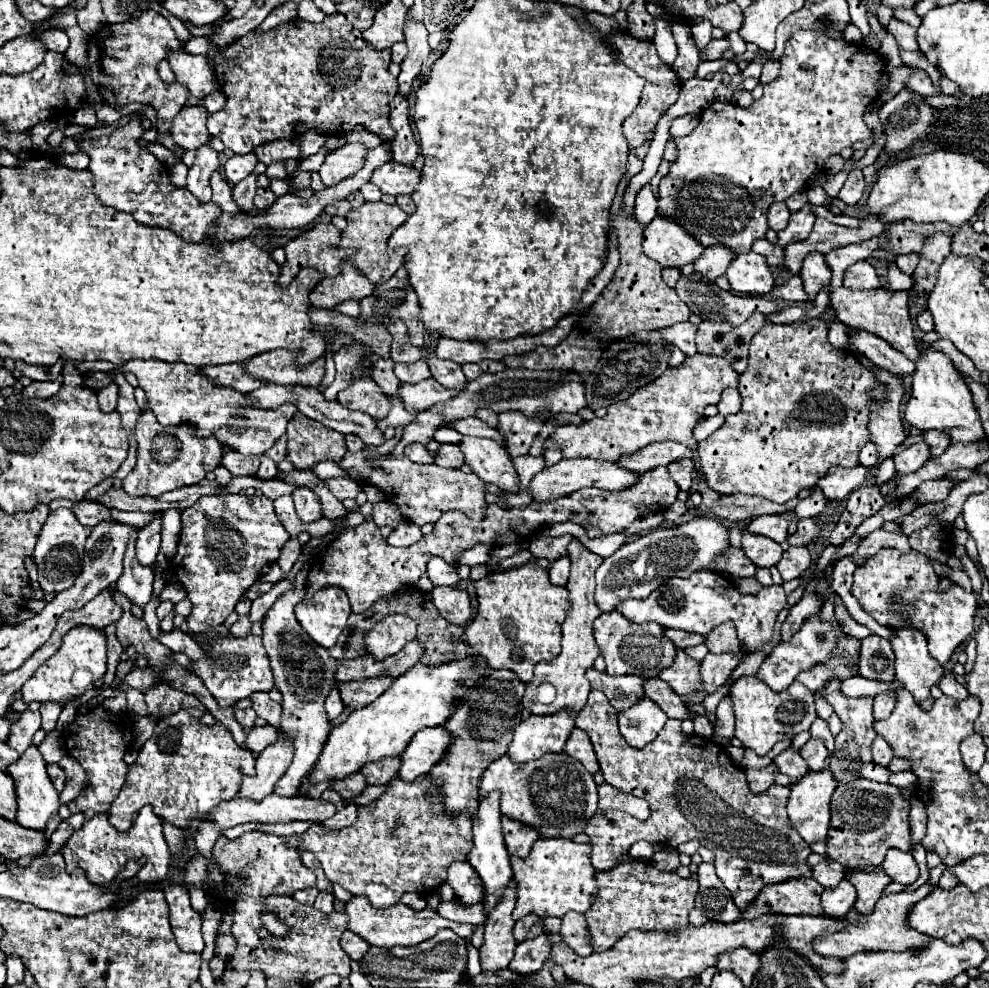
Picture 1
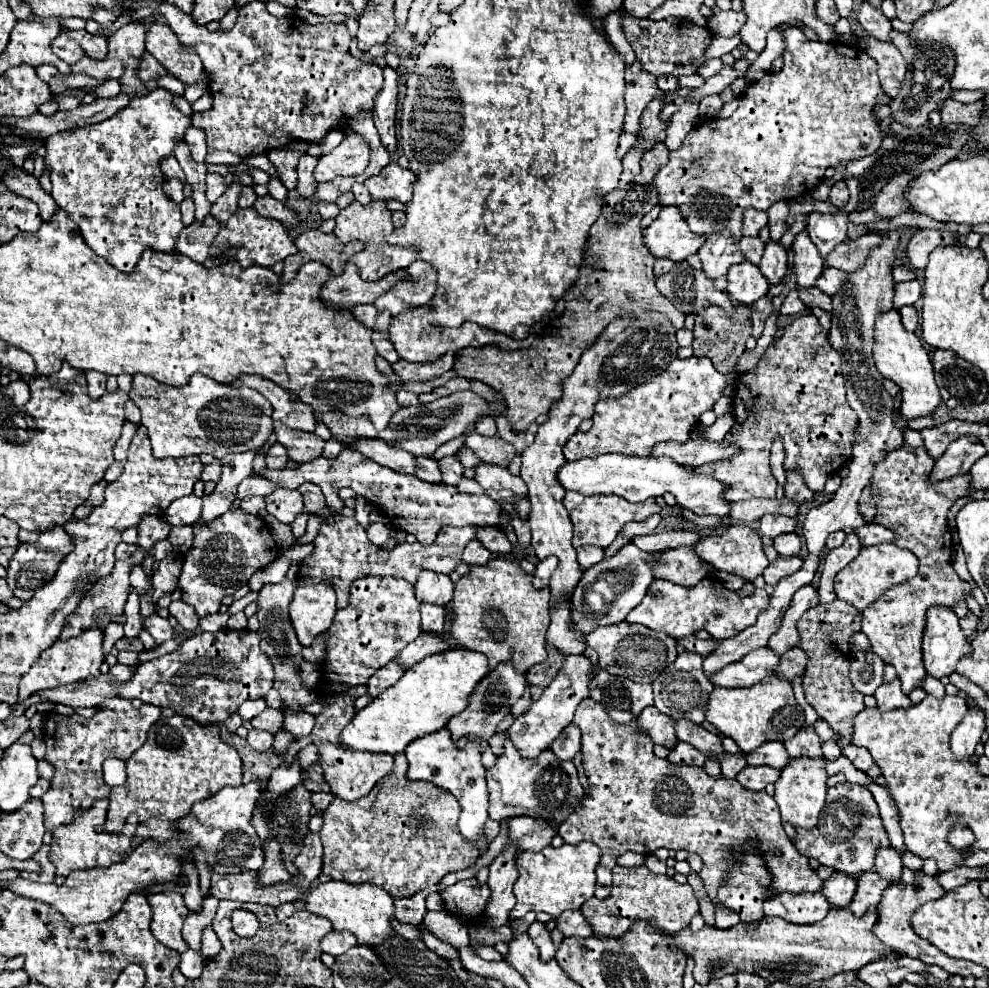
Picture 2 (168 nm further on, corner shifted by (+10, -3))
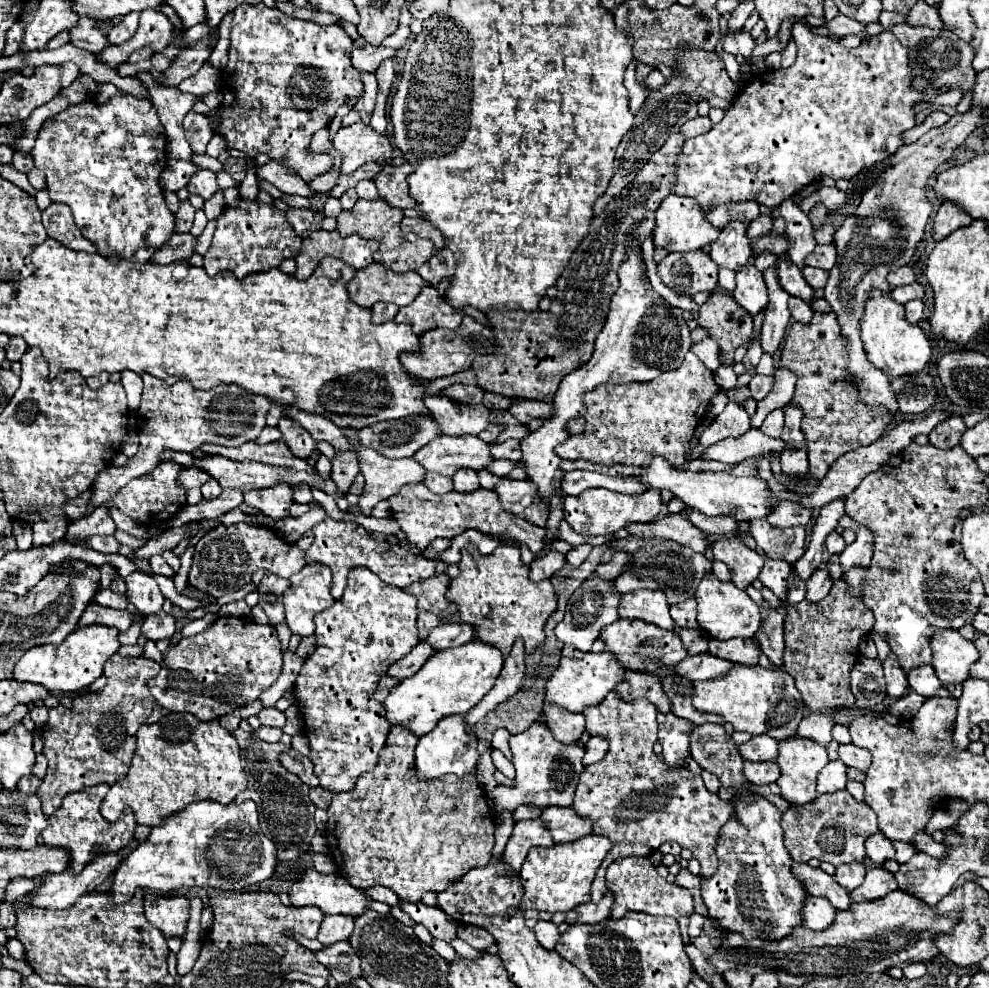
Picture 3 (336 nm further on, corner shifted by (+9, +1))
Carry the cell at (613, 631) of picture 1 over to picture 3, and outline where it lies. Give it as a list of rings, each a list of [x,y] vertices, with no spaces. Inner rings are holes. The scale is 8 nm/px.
[[[618,619],[616,623],[606,625],[602,629],[600,637],[604,639],[608,651],[614,651],[614,655],[618,655],[618,659],[622,659],[622,663],[630,663],[630,667],[634,667],[634,671],[640,671],[640,673],[654,671],[662,665],[674,665],[688,655],[686,647],[682,645],[680,637],[674,631],[666,631],[666,629],[662,629],[654,623],[646,623],[646,621]]]

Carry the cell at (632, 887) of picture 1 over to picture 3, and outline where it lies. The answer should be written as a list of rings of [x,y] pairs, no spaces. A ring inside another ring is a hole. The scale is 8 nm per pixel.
[[[624,857],[614,861],[606,873],[606,887],[614,893],[612,917],[622,917],[630,911],[642,911],[650,915],[668,915],[668,917],[688,917],[692,915],[692,899],[682,887],[668,883],[656,873],[656,867],[648,857]]]

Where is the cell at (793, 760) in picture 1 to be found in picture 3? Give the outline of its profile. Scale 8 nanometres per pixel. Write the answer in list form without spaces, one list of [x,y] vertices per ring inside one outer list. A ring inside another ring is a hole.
[[[758,735],[748,743],[738,745],[738,749],[746,761],[770,761],[778,755],[778,741],[770,739],[768,735]]]

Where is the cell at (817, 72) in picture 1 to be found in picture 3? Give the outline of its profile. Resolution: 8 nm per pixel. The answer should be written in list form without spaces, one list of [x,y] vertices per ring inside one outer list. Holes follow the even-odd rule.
[[[796,23],[792,29],[792,37],[796,41],[798,47],[798,57],[796,63],[788,69],[778,69],[778,71],[770,71],[770,73],[762,73],[762,75],[754,75],[750,85],[744,85],[740,95],[736,97],[734,105],[726,111],[724,119],[720,123],[716,123],[708,133],[698,135],[694,139],[686,139],[682,155],[678,157],[678,171],[676,171],[676,195],[682,197],[694,197],[700,207],[706,207],[710,203],[718,205],[718,203],[726,203],[726,201],[742,201],[742,199],[754,199],[760,205],[766,207],[776,207],[782,203],[782,199],[792,197],[800,187],[806,187],[810,183],[814,183],[818,177],[834,177],[834,179],[852,179],[854,175],[858,175],[862,169],[872,167],[876,163],[882,163],[884,159],[888,159],[890,155],[894,155],[898,151],[898,147],[904,145],[902,141],[902,133],[912,129],[916,125],[916,113],[914,113],[914,105],[918,103],[928,103],[932,101],[936,95],[950,91],[950,87],[940,87],[940,89],[926,89],[926,91],[916,91],[912,89],[912,71],[910,71],[910,61],[908,61],[908,49],[904,45],[898,43],[898,39],[894,39],[894,35],[890,31],[882,31],[876,37],[864,39],[858,47],[854,49],[846,49],[840,43],[836,43],[830,37],[822,37],[812,33],[806,25]]]

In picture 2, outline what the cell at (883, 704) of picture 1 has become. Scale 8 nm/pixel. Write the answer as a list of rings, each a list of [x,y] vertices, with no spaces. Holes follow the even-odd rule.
[[[895,679],[891,683],[883,683],[881,687],[877,687],[875,699],[877,699],[879,711],[889,711],[893,707],[909,707],[911,705],[909,697],[903,695],[903,691],[901,691],[899,679]]]

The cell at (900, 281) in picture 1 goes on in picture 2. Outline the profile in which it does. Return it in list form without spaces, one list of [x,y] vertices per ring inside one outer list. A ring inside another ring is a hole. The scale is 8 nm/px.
[[[917,279],[895,283],[895,297],[893,297],[895,309],[901,309],[903,305],[915,305],[919,297],[921,297],[921,283]]]

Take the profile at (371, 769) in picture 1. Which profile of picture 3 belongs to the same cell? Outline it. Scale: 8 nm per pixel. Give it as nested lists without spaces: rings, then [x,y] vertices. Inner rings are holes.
[[[354,567],[348,573],[344,595],[334,601],[332,607],[316,615],[316,651],[304,661],[294,683],[294,695],[304,719],[304,735],[308,737],[310,745],[308,759],[314,763],[314,775],[320,779],[320,787],[332,793],[350,791],[358,775],[376,767],[378,753],[390,731],[390,723],[386,719],[386,707],[374,699],[374,691],[378,689],[378,683],[386,675],[388,667],[406,657],[412,647],[418,645],[416,615],[418,609],[414,597],[406,595],[398,587],[382,583],[382,579],[378,579],[378,575],[366,567]]]

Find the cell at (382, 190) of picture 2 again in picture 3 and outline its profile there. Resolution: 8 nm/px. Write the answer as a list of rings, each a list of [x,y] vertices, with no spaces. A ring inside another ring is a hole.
[[[404,163],[400,167],[384,165],[384,169],[376,175],[374,183],[378,187],[378,193],[384,201],[388,201],[392,207],[398,209],[414,209],[416,201],[408,193],[408,183],[406,177],[414,171],[410,163]]]

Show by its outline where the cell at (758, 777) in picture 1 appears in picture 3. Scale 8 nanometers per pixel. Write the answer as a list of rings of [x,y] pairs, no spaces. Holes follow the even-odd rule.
[[[762,761],[762,763],[744,763],[744,775],[750,783],[756,785],[770,785],[776,783],[780,777],[780,767],[776,761]]]

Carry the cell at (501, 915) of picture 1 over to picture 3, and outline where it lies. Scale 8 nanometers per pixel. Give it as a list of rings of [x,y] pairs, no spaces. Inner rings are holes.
[[[532,819],[532,821],[518,821],[514,825],[512,837],[504,849],[502,859],[510,865],[512,873],[520,871],[520,865],[524,863],[526,855],[530,849],[534,847],[552,847],[554,839],[546,827],[544,821],[540,819]]]

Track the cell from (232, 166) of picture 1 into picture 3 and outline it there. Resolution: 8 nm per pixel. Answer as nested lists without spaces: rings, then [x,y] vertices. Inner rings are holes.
[[[202,169],[202,171],[198,171],[198,173],[194,173],[190,177],[186,187],[188,187],[190,193],[196,193],[196,195],[200,195],[204,199],[210,199],[216,193],[216,189],[218,189],[216,187],[216,175],[212,171]]]

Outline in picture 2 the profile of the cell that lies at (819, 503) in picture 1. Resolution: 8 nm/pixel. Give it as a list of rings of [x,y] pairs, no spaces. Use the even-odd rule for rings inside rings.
[[[787,471],[787,483],[785,483],[785,497],[789,501],[793,501],[799,507],[805,507],[807,503],[813,501],[815,493],[805,485],[805,481],[801,479],[801,475],[797,475],[797,471]]]

